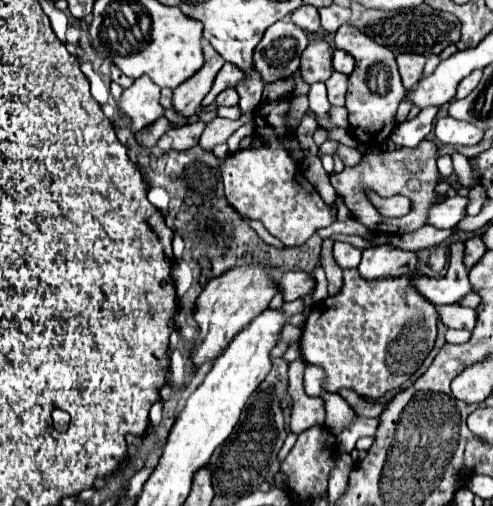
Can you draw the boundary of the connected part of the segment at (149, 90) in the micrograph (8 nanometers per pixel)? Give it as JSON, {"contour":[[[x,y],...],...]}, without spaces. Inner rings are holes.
{"contour":[[[136,78],[134,84],[124,90],[118,106],[122,116],[130,120],[134,134],[164,116],[164,108],[160,104],[160,86],[156,86],[150,78]]]}

